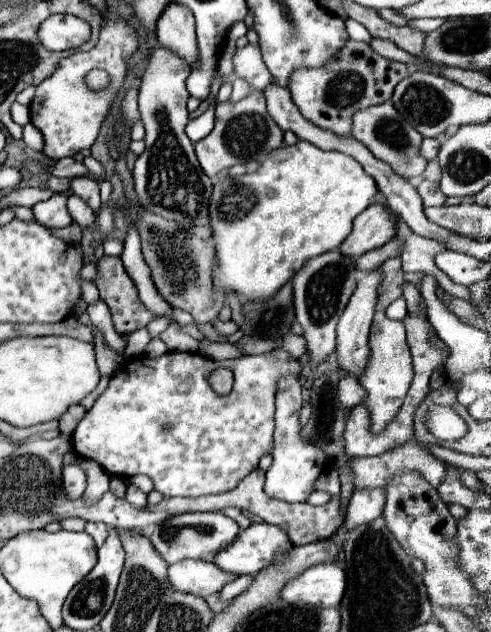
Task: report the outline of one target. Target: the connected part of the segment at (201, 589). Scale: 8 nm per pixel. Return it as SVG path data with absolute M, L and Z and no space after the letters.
M181 560L177 564L169 566L169 582L175 586L175 590L181 592L191 592L195 596L207 598L215 592L219 592L225 584L237 580L237 574L227 572L217 568L211 562L205 560Z

